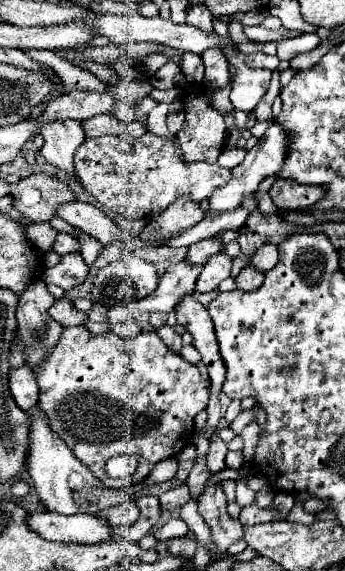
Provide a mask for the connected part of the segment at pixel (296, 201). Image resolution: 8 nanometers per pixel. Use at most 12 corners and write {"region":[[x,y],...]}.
{"region":[[277,179],[269,195],[279,209],[303,209],[325,195],[321,185]]}

